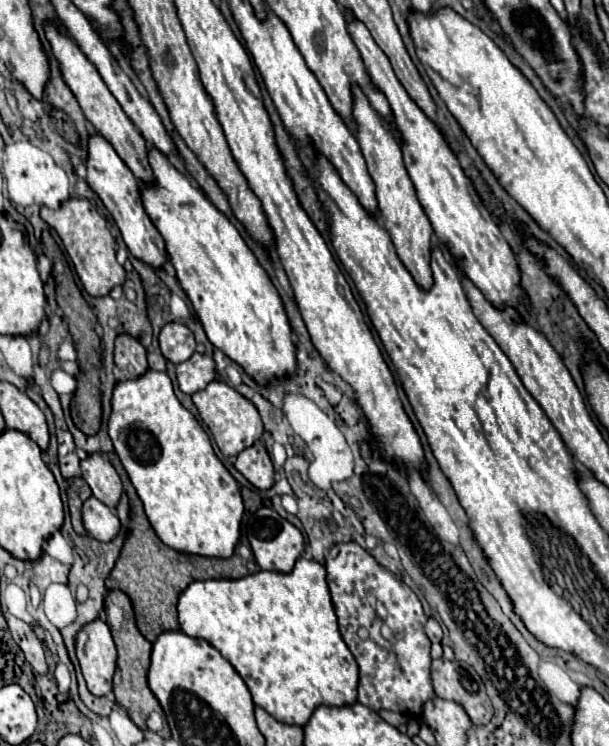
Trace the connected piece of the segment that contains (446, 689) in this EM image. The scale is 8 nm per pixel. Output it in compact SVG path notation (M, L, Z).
M444 658L432 660L432 684L436 696L458 702L470 716L472 724L480 726L490 722L494 710L480 676L472 670L472 666L468 678L468 668L464 668L460 662Z

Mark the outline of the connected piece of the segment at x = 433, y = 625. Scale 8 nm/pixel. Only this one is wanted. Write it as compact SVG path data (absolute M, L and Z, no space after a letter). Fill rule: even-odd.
M428 618L428 622L426 622L426 636L434 644L434 658L442 656L442 652L438 652L440 650L440 640L442 640L442 628L434 618Z

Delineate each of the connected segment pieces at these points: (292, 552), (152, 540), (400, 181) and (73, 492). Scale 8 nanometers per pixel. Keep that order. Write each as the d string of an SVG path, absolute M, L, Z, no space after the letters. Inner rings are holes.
M260 508L248 522L246 526L246 536L250 540L254 558L258 562L258 566L262 570L274 570L274 572L290 572L296 564L296 560L300 558L300 554L304 552L304 536L302 532L290 524L288 520L284 520L274 508Z
M134 498L130 500L130 514L132 514L130 536L124 542L122 554L120 554L110 578L106 580L106 586L112 588L112 590L122 590L130 596L132 606L134 606L134 614L136 614L138 630L150 642L154 642L162 632L180 630L176 604L178 604L178 596L186 590L186 586L190 582L206 580L206 578L234 580L234 578L248 576L246 560L240 554L234 554L228 560L224 560L224 558L204 558L204 556L182 554L182 552L176 552L176 550L168 548L166 544L162 544L162 540L156 536L156 532L148 524L140 502L134 500Z
M352 86L352 120L356 124L356 140L360 144L360 150L364 154L364 160L368 164L370 178L374 180L376 186L376 200L378 200L378 222L386 228L386 232L392 238L392 244L396 248L398 258L404 262L408 272L414 276L414 280L422 288L432 286L432 270L430 270L430 236L432 236L432 226L422 210L414 184L404 168L402 162L402 150L398 140L388 132L382 116L370 106L366 94L362 92L360 86Z
M72 478L68 480L68 508L72 516L72 526L76 534L84 536L84 524L82 524L82 504L86 498L92 496L92 490L88 490L88 484L82 478Z

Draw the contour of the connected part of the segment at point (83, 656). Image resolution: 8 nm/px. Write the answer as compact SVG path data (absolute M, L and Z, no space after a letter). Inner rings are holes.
M94 620L76 636L76 656L94 696L112 692L112 676L116 670L116 646L110 628L102 620Z

